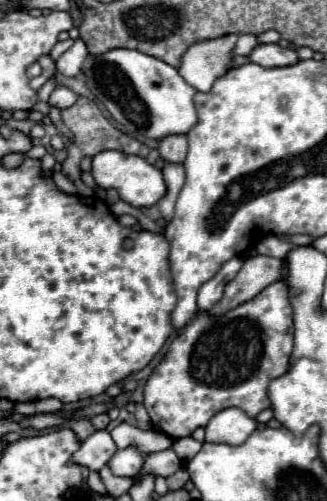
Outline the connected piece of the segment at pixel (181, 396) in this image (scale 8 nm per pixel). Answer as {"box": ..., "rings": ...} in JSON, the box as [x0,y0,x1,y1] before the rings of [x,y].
{"box":[144,280,292,440],"rings":[[[280,280],[264,288],[252,300],[240,304],[238,308],[214,316],[210,312],[198,312],[198,316],[182,328],[182,332],[168,346],[166,356],[152,370],[150,378],[144,386],[144,408],[152,420],[152,426],[172,440],[190,436],[196,428],[206,426],[210,418],[226,408],[240,408],[250,418],[256,418],[262,410],[270,408],[268,400],[268,384],[272,378],[282,376],[288,370],[288,360],[292,354],[292,308],[288,302],[288,286]]]}

